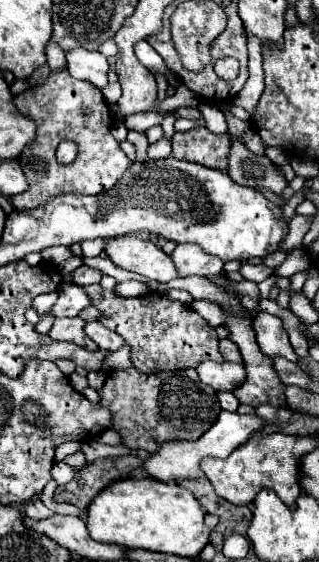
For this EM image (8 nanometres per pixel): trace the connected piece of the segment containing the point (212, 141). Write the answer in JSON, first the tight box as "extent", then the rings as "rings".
{"extent":[172,107,230,172],"rings":[[[182,107],[176,112],[184,112],[186,119],[196,119],[200,124],[194,130],[178,132],[172,136],[172,156],[224,172],[226,156],[230,150],[228,134],[212,134],[205,125],[201,111],[196,107]]]}

